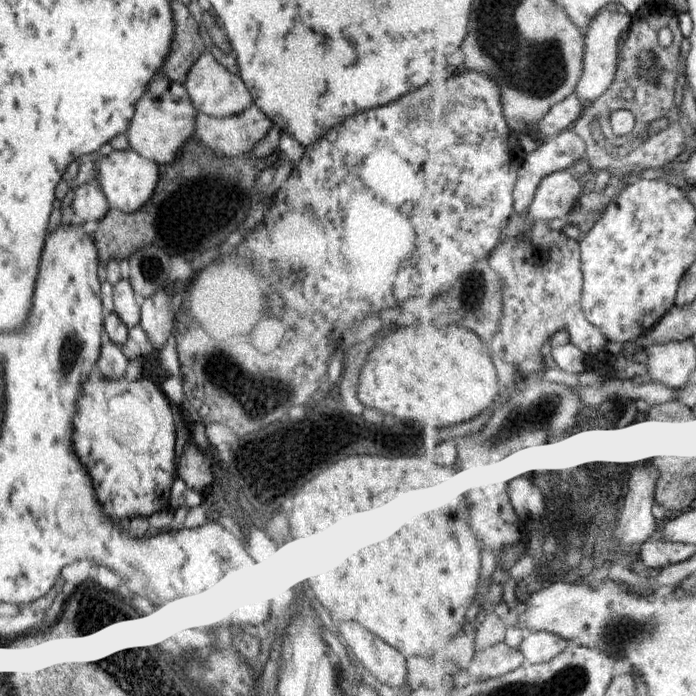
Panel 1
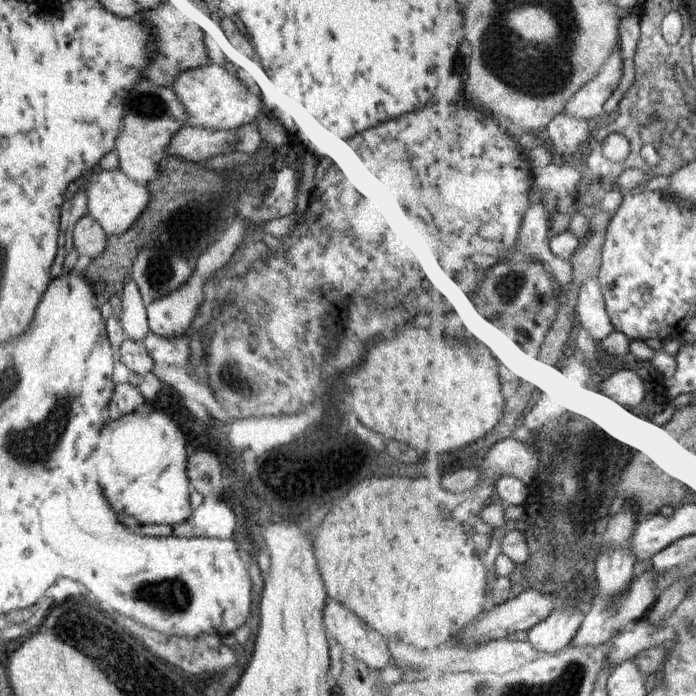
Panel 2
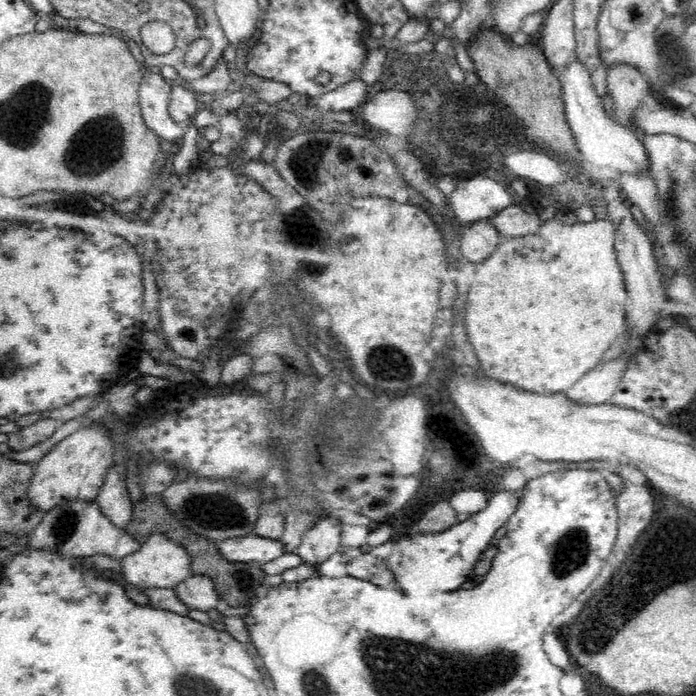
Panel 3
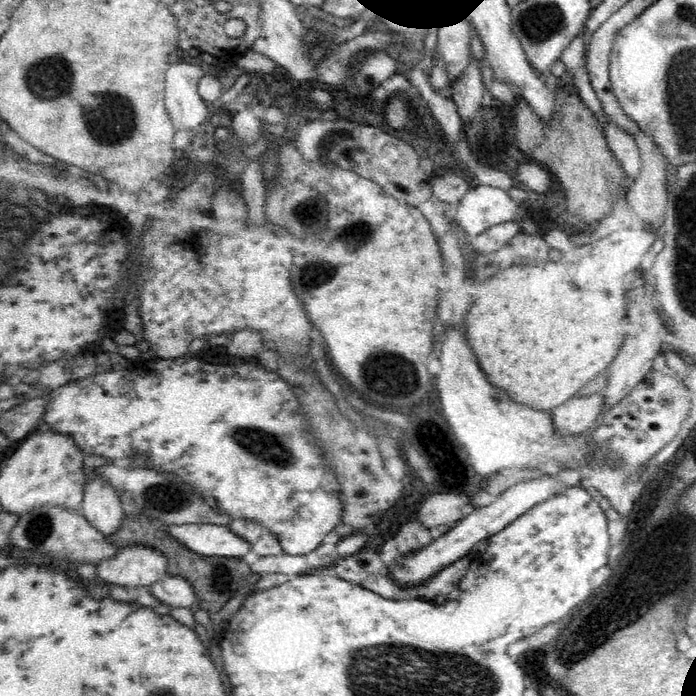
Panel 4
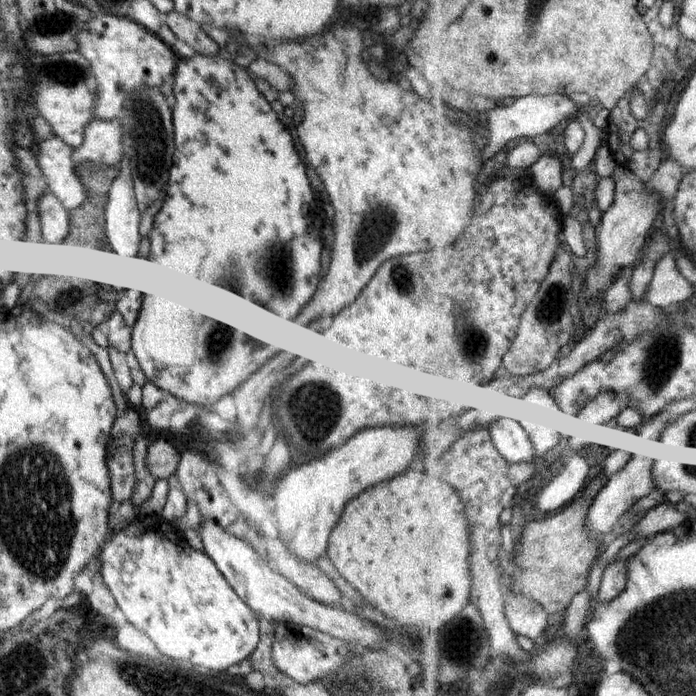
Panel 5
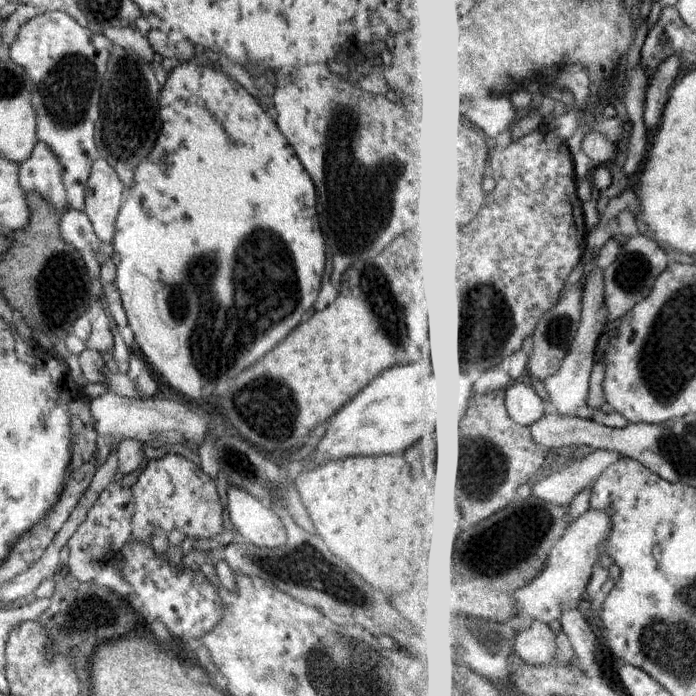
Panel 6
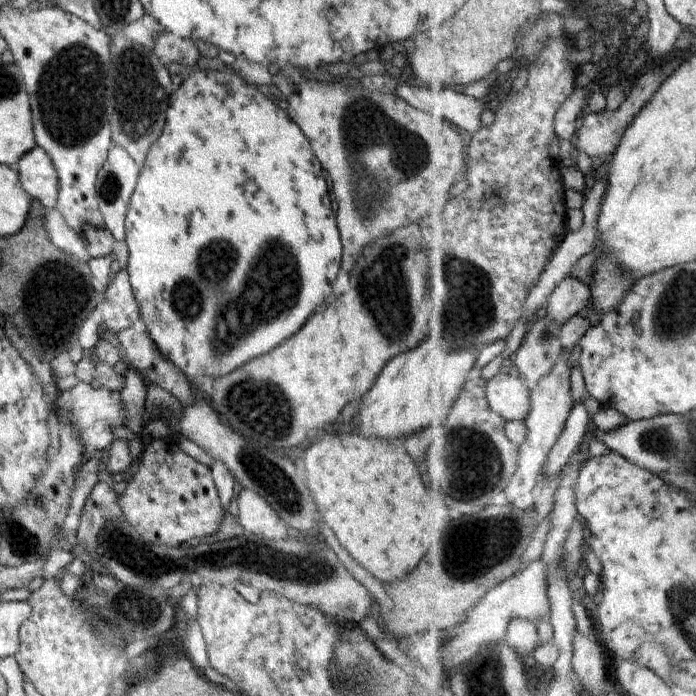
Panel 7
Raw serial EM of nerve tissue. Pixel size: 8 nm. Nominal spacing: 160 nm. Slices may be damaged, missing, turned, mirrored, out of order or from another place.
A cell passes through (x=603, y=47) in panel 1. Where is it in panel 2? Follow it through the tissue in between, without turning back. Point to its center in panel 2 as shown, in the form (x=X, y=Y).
(x=590, y=103)

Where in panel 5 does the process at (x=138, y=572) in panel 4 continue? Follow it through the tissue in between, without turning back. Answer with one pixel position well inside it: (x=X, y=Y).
(x=56, y=158)

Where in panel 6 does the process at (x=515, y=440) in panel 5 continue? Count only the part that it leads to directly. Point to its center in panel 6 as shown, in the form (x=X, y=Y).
(x=525, y=405)

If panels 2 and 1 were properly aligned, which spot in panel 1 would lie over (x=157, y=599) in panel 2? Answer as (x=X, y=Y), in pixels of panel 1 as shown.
(x=170, y=583)

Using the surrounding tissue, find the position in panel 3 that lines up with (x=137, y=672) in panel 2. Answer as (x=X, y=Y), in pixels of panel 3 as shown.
(x=637, y=586)

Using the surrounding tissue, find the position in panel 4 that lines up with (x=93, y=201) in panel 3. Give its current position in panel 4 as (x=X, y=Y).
(x=110, y=176)

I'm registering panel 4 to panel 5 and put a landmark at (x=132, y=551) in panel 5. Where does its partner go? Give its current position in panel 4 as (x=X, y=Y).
(x=485, y=603)

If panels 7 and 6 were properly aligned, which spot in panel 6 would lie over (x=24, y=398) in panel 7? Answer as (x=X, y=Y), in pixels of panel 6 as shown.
(x=22, y=398)

